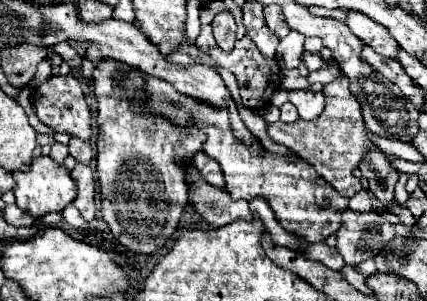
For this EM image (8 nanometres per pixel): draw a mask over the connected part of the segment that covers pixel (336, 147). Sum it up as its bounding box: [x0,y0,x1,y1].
[268,74,374,182]

